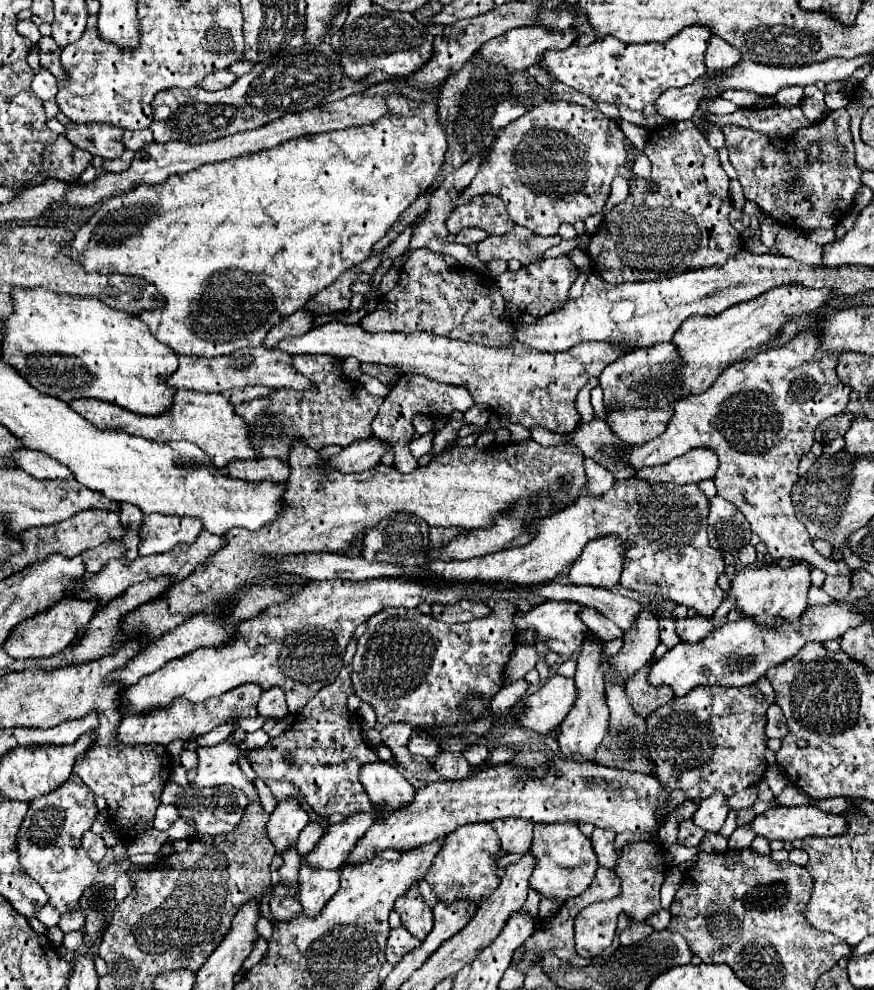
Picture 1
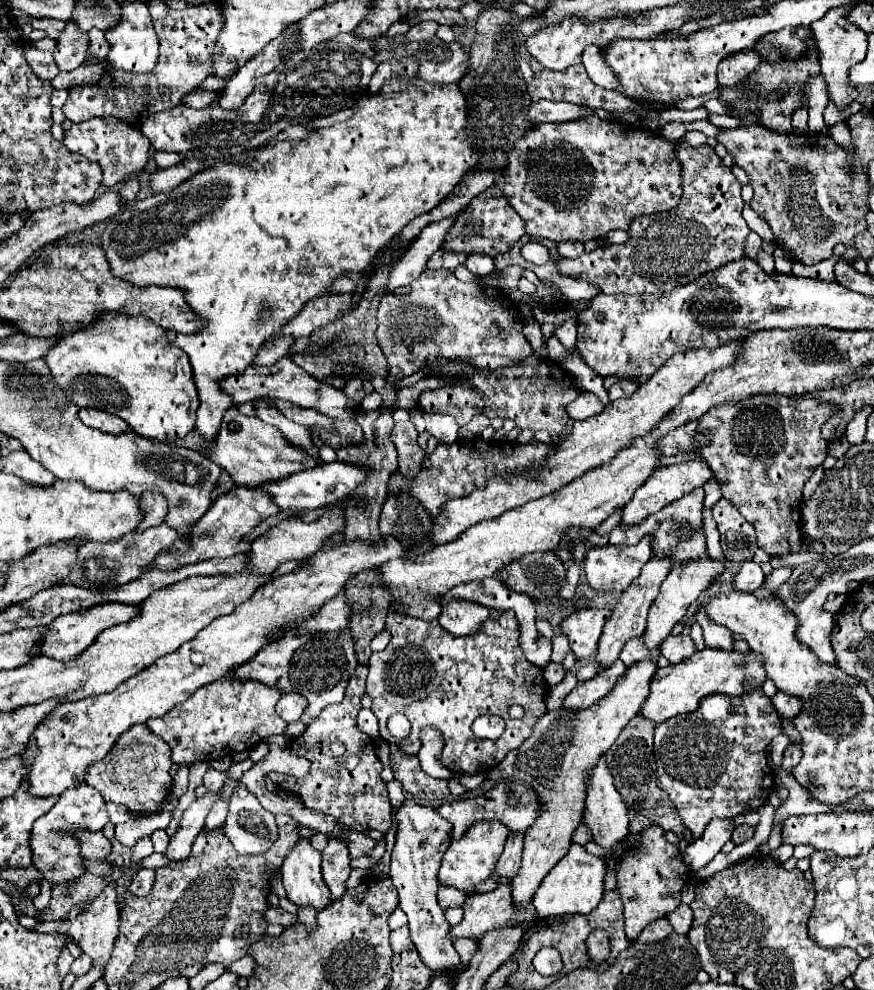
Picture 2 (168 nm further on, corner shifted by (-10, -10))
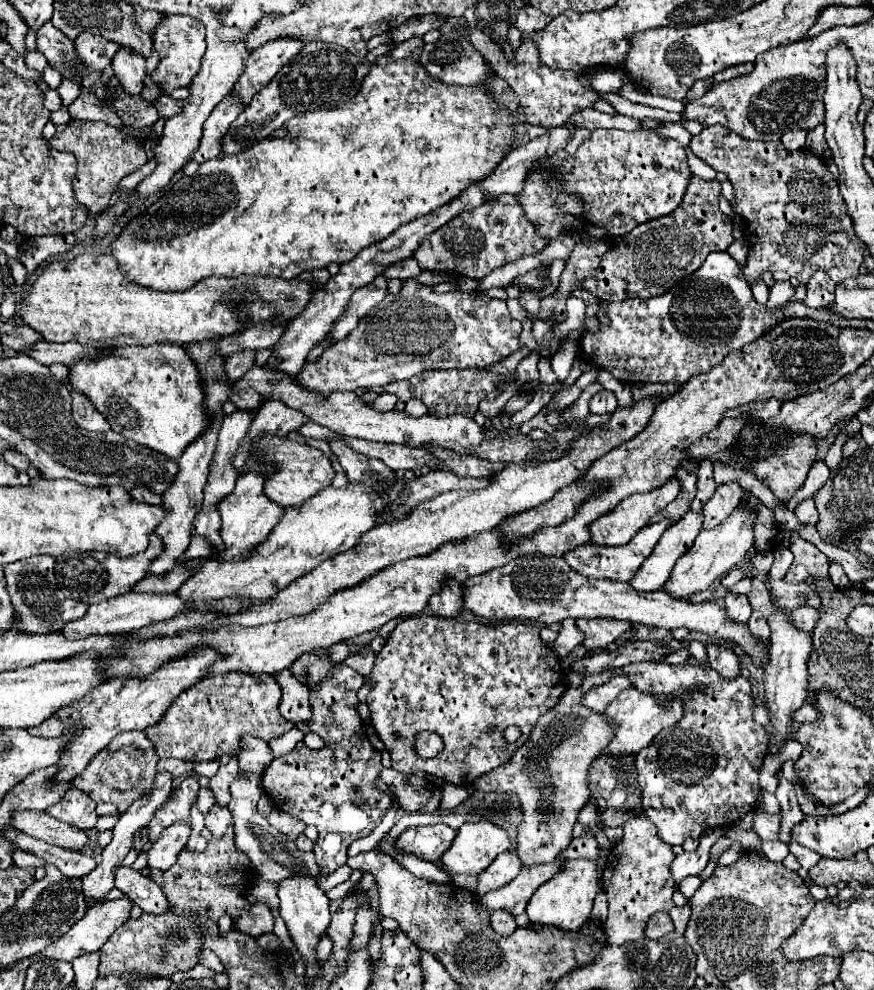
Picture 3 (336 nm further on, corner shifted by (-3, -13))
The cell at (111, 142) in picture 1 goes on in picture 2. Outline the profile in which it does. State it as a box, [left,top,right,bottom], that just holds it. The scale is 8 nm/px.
[64,117,150,187]

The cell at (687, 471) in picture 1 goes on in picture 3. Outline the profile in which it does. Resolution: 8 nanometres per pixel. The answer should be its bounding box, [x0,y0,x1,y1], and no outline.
[589,476,679,546]

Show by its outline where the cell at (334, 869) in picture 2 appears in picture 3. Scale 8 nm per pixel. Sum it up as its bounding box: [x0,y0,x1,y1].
[263,664,393,874]

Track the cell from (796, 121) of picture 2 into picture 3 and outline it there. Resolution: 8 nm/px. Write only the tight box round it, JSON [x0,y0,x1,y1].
[781,130,807,152]

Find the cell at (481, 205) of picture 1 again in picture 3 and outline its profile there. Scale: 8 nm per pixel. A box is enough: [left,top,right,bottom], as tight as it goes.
[413,194,549,280]

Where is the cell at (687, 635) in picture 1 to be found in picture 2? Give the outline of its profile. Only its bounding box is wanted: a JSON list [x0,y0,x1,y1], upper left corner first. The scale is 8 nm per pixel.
[662,633,696,663]

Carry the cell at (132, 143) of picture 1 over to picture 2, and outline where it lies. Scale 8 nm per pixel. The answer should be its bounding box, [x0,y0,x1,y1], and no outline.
[154,151,180,167]

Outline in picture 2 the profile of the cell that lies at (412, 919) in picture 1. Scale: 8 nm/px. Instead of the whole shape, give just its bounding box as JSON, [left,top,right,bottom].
[390,799,460,971]

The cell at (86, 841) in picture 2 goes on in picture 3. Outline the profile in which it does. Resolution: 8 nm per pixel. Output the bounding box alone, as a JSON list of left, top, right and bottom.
[11,810,89,850]

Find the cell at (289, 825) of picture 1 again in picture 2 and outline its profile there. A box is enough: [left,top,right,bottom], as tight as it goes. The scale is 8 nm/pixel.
[280,837,330,911]

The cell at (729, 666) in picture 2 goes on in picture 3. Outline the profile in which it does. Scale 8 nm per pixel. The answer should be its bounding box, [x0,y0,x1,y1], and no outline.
[601,688,683,758]

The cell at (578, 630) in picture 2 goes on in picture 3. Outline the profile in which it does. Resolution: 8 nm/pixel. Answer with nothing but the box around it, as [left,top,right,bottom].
[577,618,631,650]

